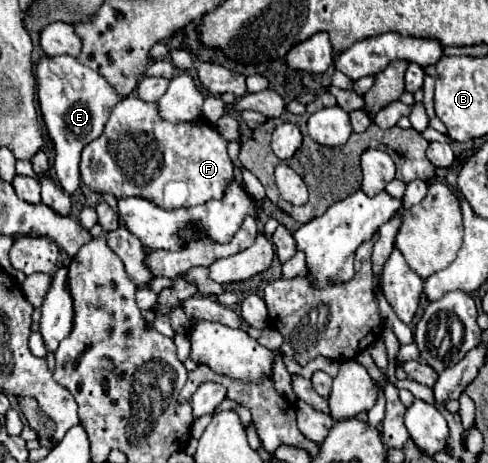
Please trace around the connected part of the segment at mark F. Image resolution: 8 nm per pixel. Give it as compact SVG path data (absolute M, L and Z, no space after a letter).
M128 96L114 106L104 132L82 150L80 174L82 182L96 194L102 192L116 198L144 196L166 210L188 208L224 196L224 188L234 176L234 164L228 156L226 146L228 142L206 120L170 124L160 118L154 102L142 102L136 96Z

